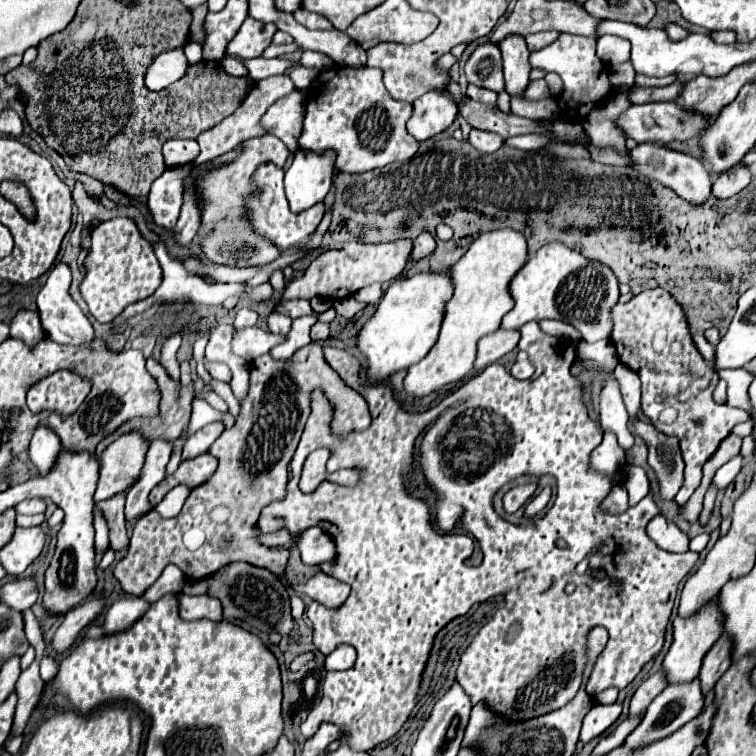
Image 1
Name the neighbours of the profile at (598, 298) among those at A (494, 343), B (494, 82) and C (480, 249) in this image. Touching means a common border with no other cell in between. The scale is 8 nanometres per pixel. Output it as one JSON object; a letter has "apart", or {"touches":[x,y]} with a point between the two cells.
{"A":{"touches":[509,329]},"B":"apart","C":{"touches":[510,293]}}

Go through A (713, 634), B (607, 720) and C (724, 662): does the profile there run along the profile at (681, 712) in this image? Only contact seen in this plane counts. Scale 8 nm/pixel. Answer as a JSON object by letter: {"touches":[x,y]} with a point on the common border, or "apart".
{"A":{"touches":[684,681]},"B":"apart","C":{"touches":[701,684]}}

